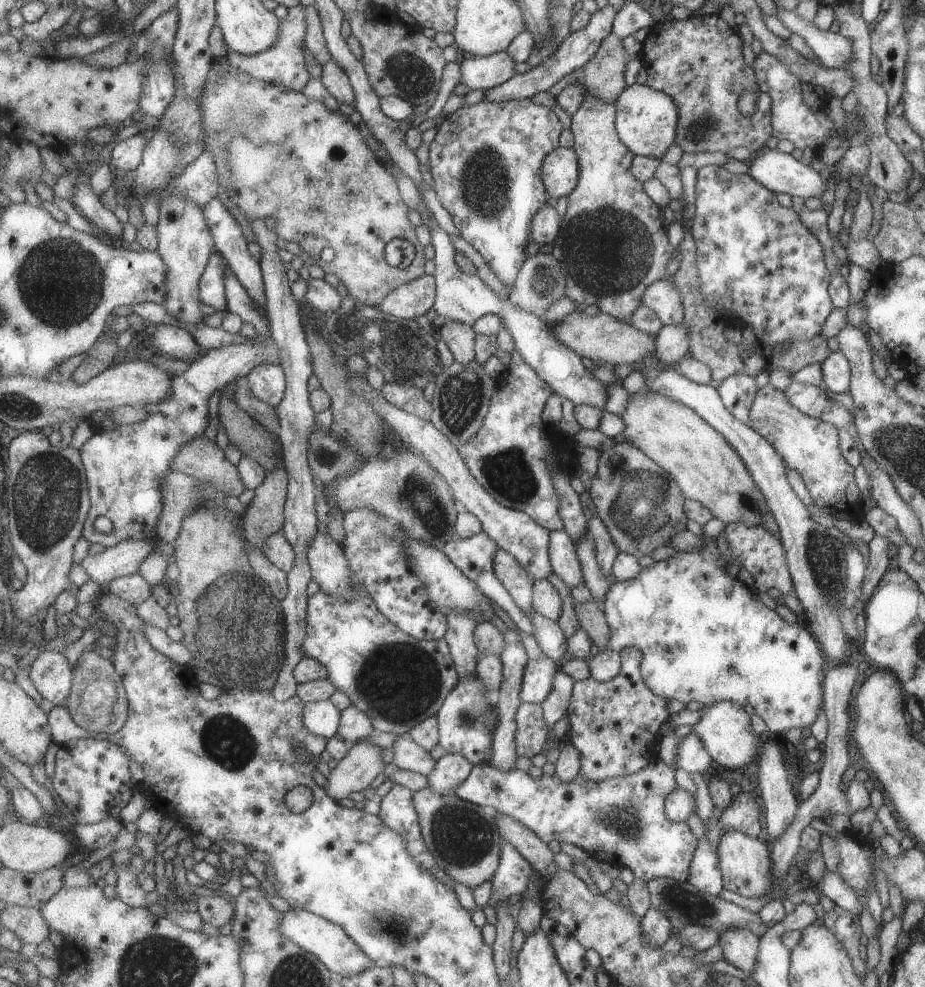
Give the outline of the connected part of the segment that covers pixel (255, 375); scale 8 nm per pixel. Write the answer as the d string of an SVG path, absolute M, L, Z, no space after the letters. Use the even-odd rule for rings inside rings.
M262 364L248 373L249 386L264 403L278 407L286 397L286 370L281 365Z

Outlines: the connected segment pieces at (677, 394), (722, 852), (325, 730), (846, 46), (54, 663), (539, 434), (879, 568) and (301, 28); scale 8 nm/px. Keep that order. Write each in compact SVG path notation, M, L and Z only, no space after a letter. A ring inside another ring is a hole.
M654 350L633 363L633 371L640 372L647 389L657 391L670 399L681 401L709 423L730 444L744 462L746 471L752 476L755 486L762 492L766 507L777 523L779 538L784 548L786 563L798 598L807 630L820 646L824 658L831 667L849 664L852 642L840 624L838 614L844 608L846 570L842 545L827 533L827 529L811 519L807 507L797 498L786 477L782 458L770 444L751 427L737 420L725 408L719 393L710 385L693 382L675 364L663 364Z
M735 829L720 830L716 847L718 867L722 876L722 888L745 897L762 897L773 892L773 878L770 875L770 856L765 844L757 837L748 837Z
M329 699L306 703L304 723L313 734L332 739L339 733L341 720L342 712Z
M777 8L777 19L793 34L805 40L807 46L820 60L820 64L828 69L845 69L852 60L850 40L839 33L820 31L815 25L795 14L795 8L789 12Z
M41 653L28 672L39 694L55 705L70 700L74 686L74 667L59 653Z
M515 348L511 364L498 377L498 389L481 430L457 448L473 476L501 504L529 514L550 531L560 531L566 524L560 513L562 502L548 459L550 445L546 437L547 423L543 420L545 404L553 394L557 395L556 390Z
M874 535L868 542L868 564L866 566L866 575L862 580L858 592L860 598L866 601L873 592L879 579L890 566L891 559L887 558L888 540L885 537Z
M303 4L288 9L286 18L281 22L282 32L279 35L278 44L273 48L251 56L231 51L228 58L231 65L241 70L241 72L250 74L254 79L272 80L279 82L287 89L303 90L307 86L307 82L311 80L311 74L305 66L305 50L303 50L303 45L307 49L306 34L308 33L308 20Z

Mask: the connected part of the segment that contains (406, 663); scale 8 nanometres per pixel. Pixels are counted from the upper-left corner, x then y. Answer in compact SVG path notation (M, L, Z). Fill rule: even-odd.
M319 590L308 602L308 635L304 640L303 650L306 652L307 656L316 658L327 667L329 671L328 679L335 684L338 690L347 694L351 700L351 704L358 706L364 713L368 713L371 720L374 722L374 727L377 732L392 732L399 736L411 732L417 725L421 725L422 722L425 722L428 718L438 714L446 698L450 696L450 692L461 681L446 637L434 641L422 641L407 634L394 622L391 622L391 619L387 618L387 616L382 613L382 610L379 610L377 603L370 594L367 594L364 599L358 599L354 603L349 604L342 603L339 599L333 598L330 594Z

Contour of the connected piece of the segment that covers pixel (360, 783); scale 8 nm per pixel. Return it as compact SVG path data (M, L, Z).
M371 740L356 742L347 755L331 770L328 776L327 792L337 801L351 792L361 792L385 772L383 749Z

